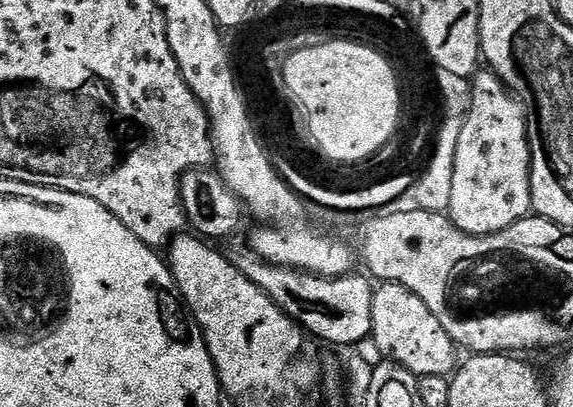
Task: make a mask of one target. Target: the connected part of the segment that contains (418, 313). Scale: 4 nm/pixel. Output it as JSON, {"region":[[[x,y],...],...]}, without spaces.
{"region":[[[385,282],[374,287],[373,328],[371,338],[384,359],[403,366],[419,378],[447,376],[456,369],[457,347],[449,332],[441,328],[441,320],[425,308],[425,304],[409,288],[399,282]]]}

